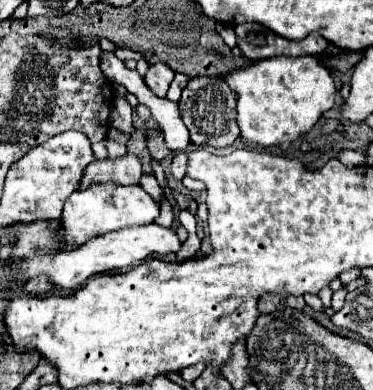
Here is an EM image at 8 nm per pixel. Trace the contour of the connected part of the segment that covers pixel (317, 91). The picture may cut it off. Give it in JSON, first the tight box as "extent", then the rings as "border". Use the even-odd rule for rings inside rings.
{"extent":[223,56,337,146],"border":[[[277,56],[251,64],[249,68],[223,76],[231,90],[239,94],[237,126],[241,138],[253,146],[277,146],[295,142],[307,134],[319,118],[335,104],[337,88],[331,72],[313,56]]]}

